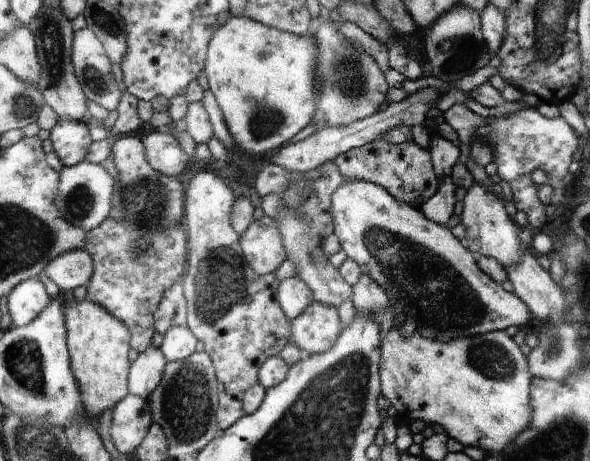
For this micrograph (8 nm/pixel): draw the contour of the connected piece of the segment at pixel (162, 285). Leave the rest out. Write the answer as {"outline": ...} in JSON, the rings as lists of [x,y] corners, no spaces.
{"outline":[[[127,215],[123,221],[109,217],[100,227],[85,235],[83,249],[93,263],[87,299],[101,304],[127,325],[132,333],[132,349],[141,354],[153,343],[155,309],[159,309],[165,293],[183,277],[188,242],[179,225],[152,228],[134,224],[127,218],[131,219]]]}

